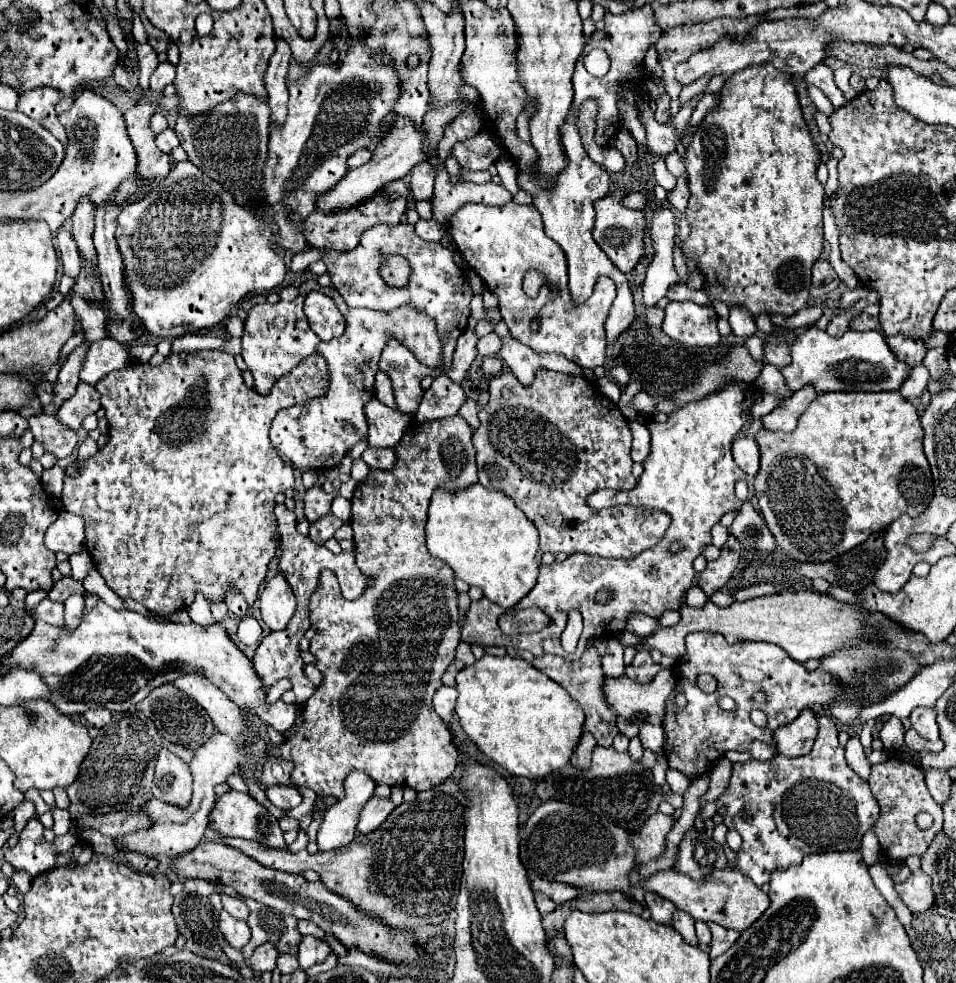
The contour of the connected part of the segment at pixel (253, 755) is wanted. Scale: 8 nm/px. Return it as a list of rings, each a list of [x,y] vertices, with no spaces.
[[[215,732],[209,738],[209,742],[203,744],[195,752],[195,760],[189,764],[191,770],[197,770],[197,774],[193,776],[193,796],[191,796],[189,806],[177,808],[177,806],[165,804],[165,802],[161,802],[157,798],[151,798],[145,804],[151,820],[155,822],[151,828],[135,832],[135,834],[129,834],[129,836],[121,836],[115,842],[109,840],[109,836],[101,836],[101,832],[97,832],[97,830],[91,830],[89,836],[85,836],[85,842],[93,848],[95,854],[105,854],[105,856],[117,854],[117,846],[135,850],[135,852],[151,856],[151,858],[155,858],[157,854],[171,858],[171,856],[179,856],[179,854],[185,854],[185,852],[193,850],[201,842],[201,838],[205,836],[205,830],[207,830],[207,824],[209,824],[209,812],[211,812],[213,802],[215,802],[213,788],[217,784],[225,782],[227,776],[231,776],[231,774],[253,772],[257,760],[263,756],[263,750],[265,750],[265,742],[261,738],[257,738],[253,732],[247,734],[247,746],[243,750],[239,750],[237,744],[233,740],[229,740],[229,738],[225,738],[221,732]]]

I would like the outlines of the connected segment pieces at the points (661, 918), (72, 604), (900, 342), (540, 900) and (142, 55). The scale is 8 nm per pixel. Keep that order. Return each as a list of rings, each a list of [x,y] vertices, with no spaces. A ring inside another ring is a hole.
[[[649,892],[649,894],[645,894],[645,904],[655,922],[669,924],[671,914],[675,912],[675,908],[673,908],[673,904],[669,904],[669,900],[665,900],[663,896],[653,896],[653,892]]]
[[[69,596],[65,600],[65,614],[63,614],[63,630],[73,630],[77,628],[77,624],[81,622],[83,618],[83,608],[85,608],[85,602],[83,602],[83,596]]]
[[[885,336],[885,340],[901,362],[907,362],[911,366],[919,366],[923,362],[927,348],[921,344],[921,340],[913,340],[911,336]]]
[[[539,892],[535,894],[535,902],[537,902],[537,908],[541,914],[549,914],[557,908],[557,904],[553,904],[553,900],[549,900],[545,894],[539,894]]]
[[[149,44],[139,46],[139,86],[143,90],[149,90],[149,76],[153,74],[157,64],[157,52]]]

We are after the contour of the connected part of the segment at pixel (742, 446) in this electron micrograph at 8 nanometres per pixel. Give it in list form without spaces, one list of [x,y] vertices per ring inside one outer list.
[[[737,436],[731,444],[731,454],[737,466],[753,478],[759,470],[759,446],[751,436]]]

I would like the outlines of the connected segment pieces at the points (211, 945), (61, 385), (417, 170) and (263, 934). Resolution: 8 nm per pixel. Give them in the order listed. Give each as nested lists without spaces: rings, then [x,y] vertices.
[[[179,892],[175,896],[173,904],[173,916],[179,926],[179,934],[187,938],[185,948],[207,956],[207,958],[217,958],[221,962],[229,960],[223,954],[223,944],[225,938],[221,936],[217,916],[219,912],[211,906],[211,900],[199,894],[187,894]]]
[[[83,342],[81,346],[77,346],[71,354],[69,354],[69,360],[65,362],[65,366],[59,370],[59,378],[53,386],[53,404],[55,406],[61,406],[65,400],[69,400],[79,384],[79,368],[81,368],[81,362],[85,358],[89,350],[89,342]]]
[[[421,162],[411,170],[411,196],[413,200],[429,200],[433,196],[435,172],[429,162]]]
[[[243,898],[243,902],[251,910],[247,918],[247,924],[251,928],[251,940],[241,950],[243,958],[249,958],[253,950],[265,942],[273,944],[283,954],[297,956],[299,942],[303,938],[297,932],[297,918],[285,916],[281,912],[273,912],[271,908],[265,908],[263,904],[257,904],[255,900],[249,900],[249,898]]]

